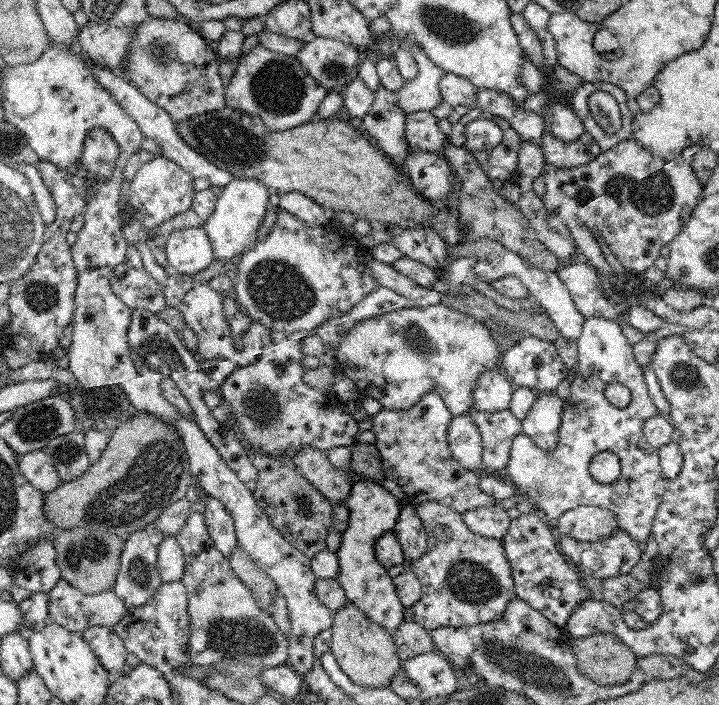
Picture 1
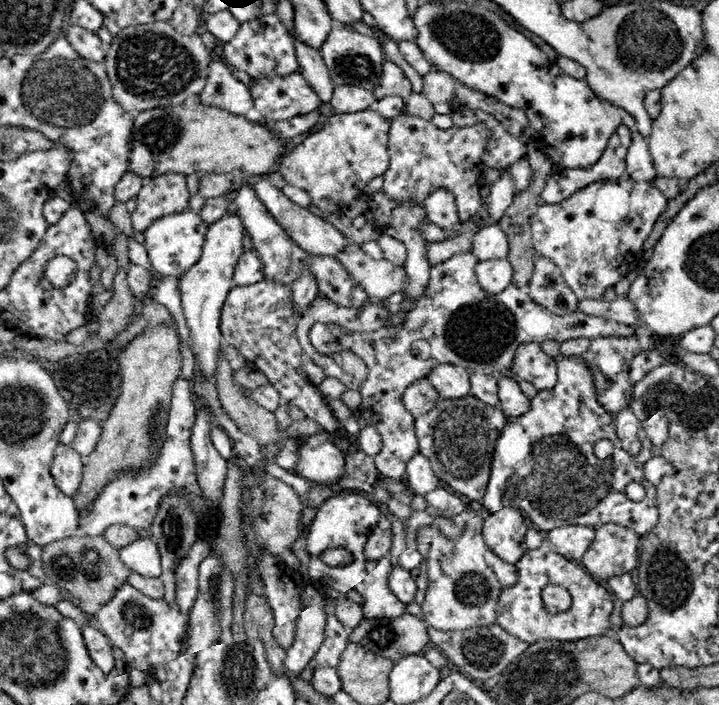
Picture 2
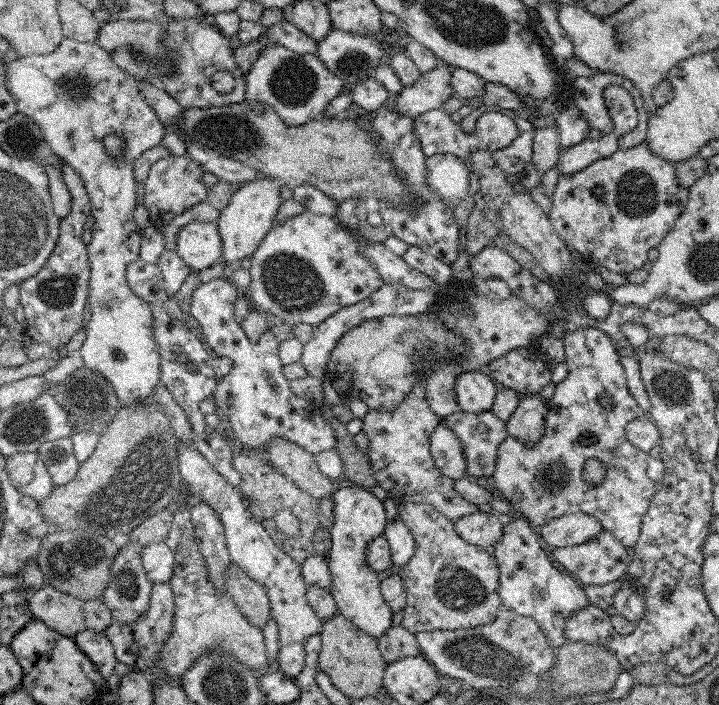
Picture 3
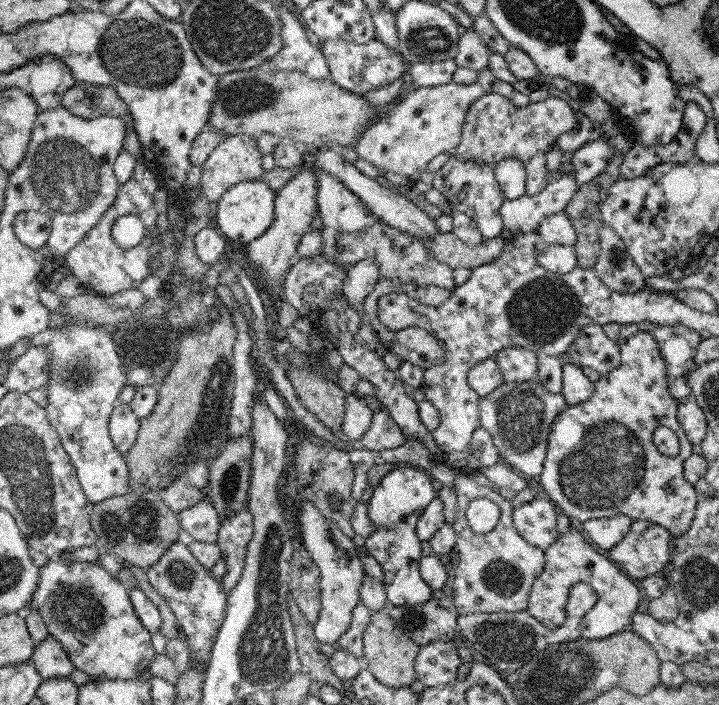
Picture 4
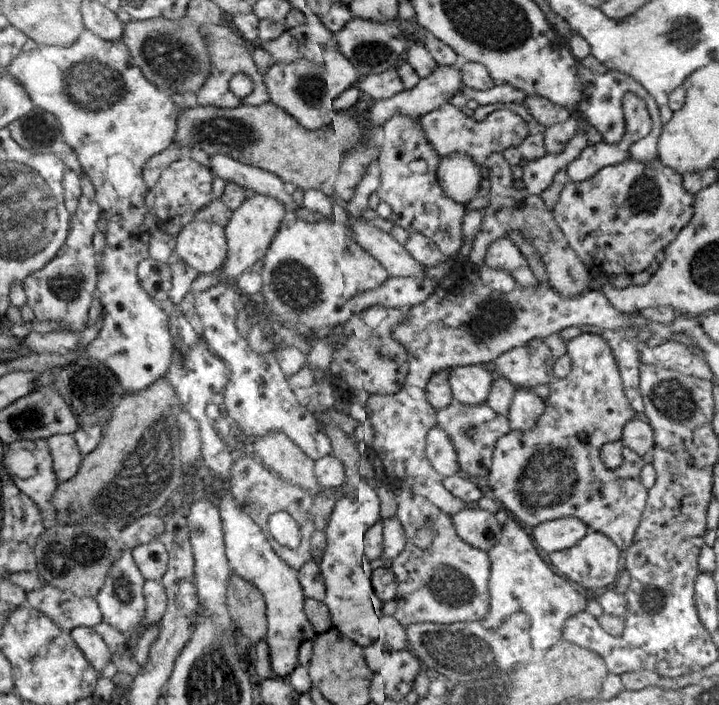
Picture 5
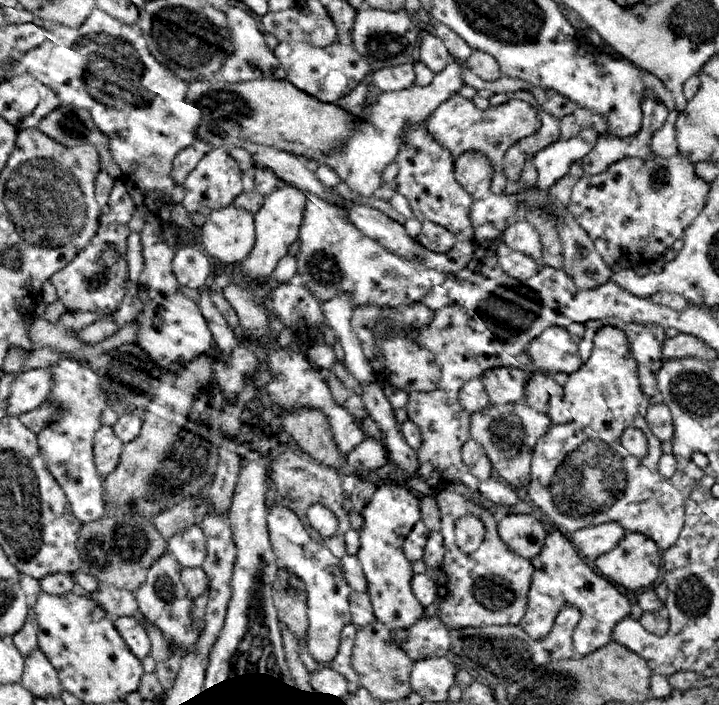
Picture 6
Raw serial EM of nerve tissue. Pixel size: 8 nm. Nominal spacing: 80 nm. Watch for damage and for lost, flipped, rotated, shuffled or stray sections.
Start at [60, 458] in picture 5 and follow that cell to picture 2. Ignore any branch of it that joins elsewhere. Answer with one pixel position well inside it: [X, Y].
[69, 466]

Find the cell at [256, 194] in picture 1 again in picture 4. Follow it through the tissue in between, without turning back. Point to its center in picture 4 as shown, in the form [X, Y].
[273, 253]

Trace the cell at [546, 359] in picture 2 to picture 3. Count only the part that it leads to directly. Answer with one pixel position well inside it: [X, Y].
[527, 370]

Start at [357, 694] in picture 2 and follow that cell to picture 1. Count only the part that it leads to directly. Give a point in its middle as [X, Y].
[367, 651]

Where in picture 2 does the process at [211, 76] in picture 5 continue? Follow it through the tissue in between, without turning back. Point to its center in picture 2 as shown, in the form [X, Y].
[222, 90]

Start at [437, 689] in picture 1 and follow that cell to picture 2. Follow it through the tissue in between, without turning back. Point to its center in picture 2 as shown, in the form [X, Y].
[412, 679]

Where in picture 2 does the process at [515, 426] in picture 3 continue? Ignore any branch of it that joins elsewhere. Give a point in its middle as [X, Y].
[513, 402]

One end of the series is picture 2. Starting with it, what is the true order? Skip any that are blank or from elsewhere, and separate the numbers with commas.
2, 4, 6, 5, 3, 1

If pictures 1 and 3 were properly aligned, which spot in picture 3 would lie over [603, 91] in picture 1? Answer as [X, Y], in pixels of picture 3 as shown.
[617, 86]

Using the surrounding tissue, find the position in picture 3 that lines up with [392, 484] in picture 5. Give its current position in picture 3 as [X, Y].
[397, 492]

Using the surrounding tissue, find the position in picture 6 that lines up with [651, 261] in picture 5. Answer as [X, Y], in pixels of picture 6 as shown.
[668, 248]

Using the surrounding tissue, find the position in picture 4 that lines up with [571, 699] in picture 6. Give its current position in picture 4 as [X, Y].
[578, 685]

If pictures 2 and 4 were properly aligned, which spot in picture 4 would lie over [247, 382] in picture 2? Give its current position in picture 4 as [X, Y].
[310, 350]

